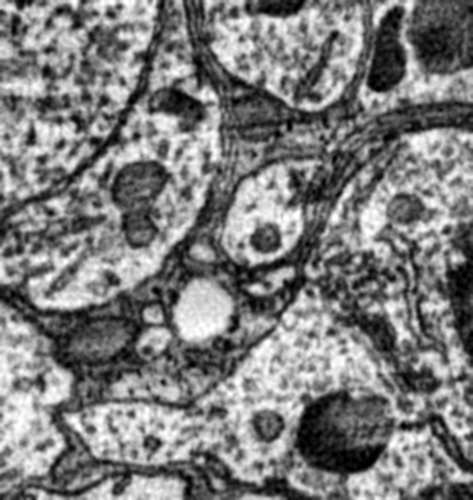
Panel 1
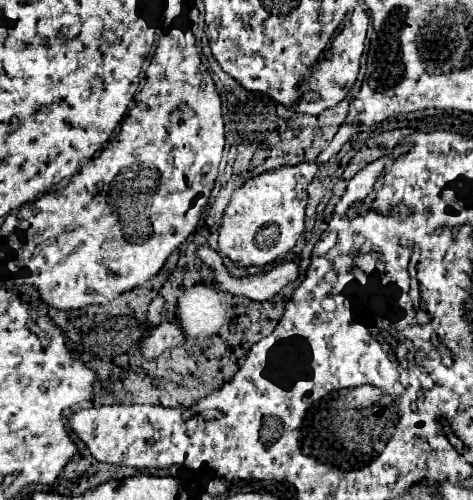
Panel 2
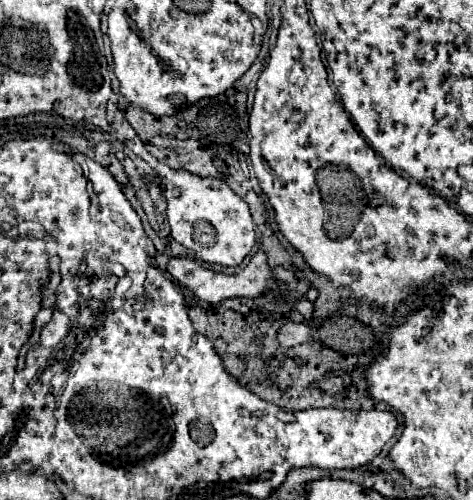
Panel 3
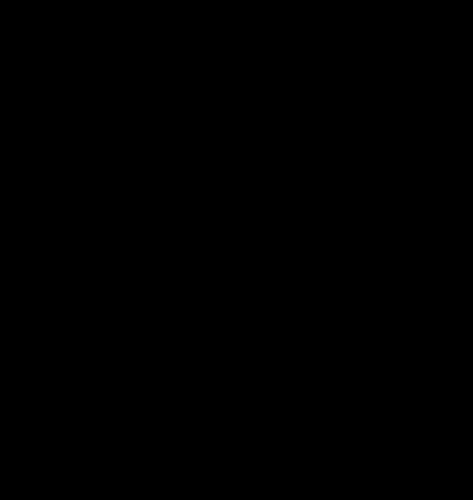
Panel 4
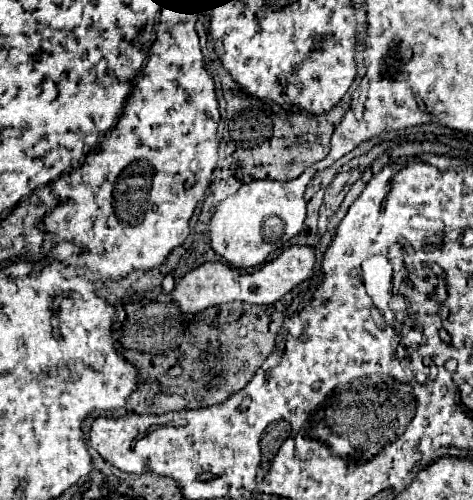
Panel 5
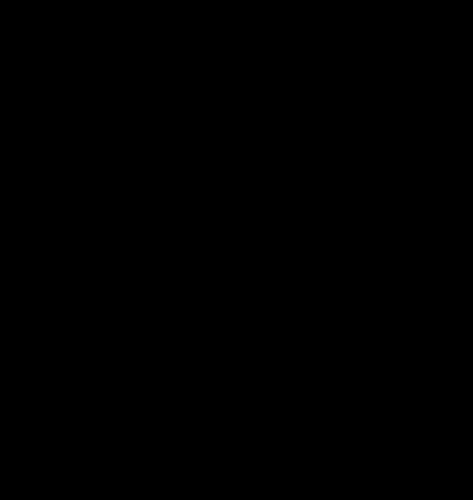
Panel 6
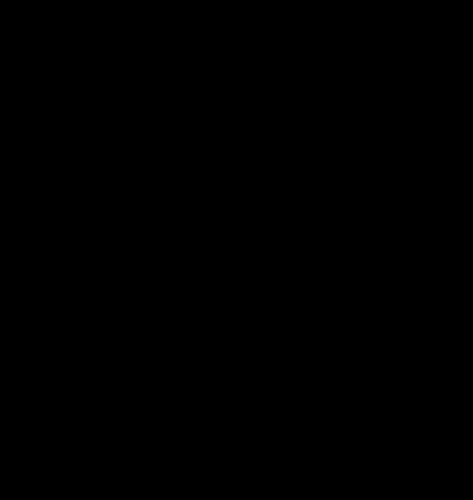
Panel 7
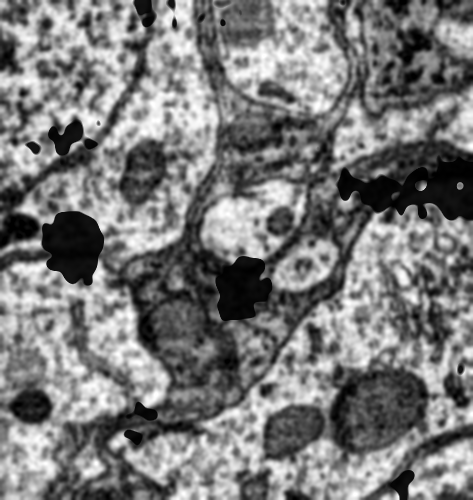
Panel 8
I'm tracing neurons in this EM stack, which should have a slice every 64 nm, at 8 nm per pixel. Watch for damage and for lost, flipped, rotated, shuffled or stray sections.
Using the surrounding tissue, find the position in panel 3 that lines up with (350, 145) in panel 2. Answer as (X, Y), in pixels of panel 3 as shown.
(122, 145)

